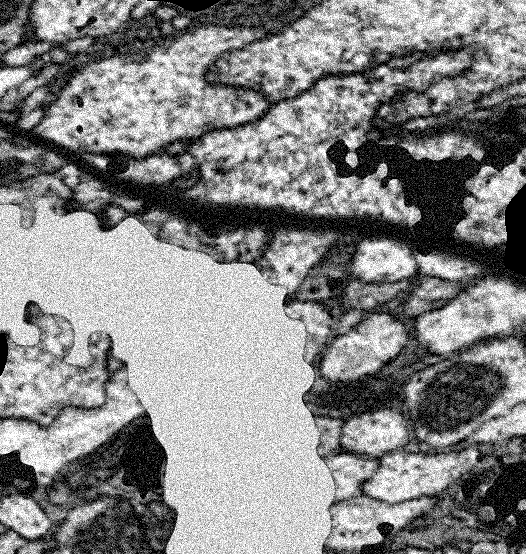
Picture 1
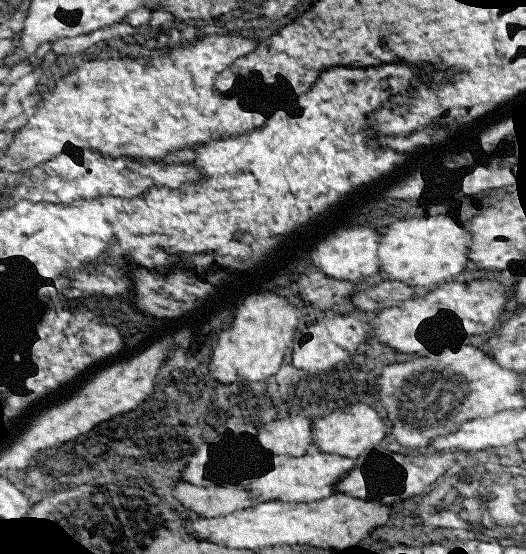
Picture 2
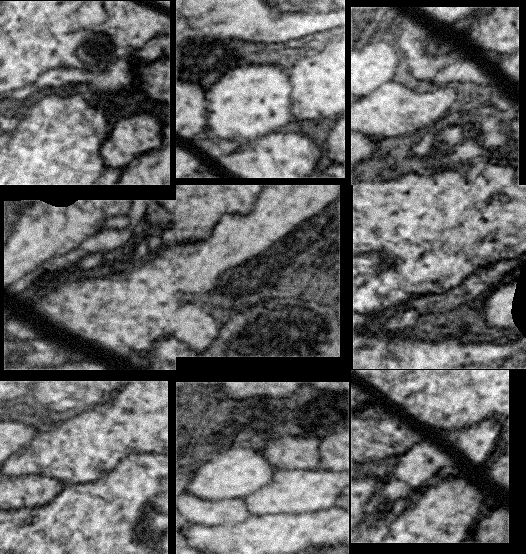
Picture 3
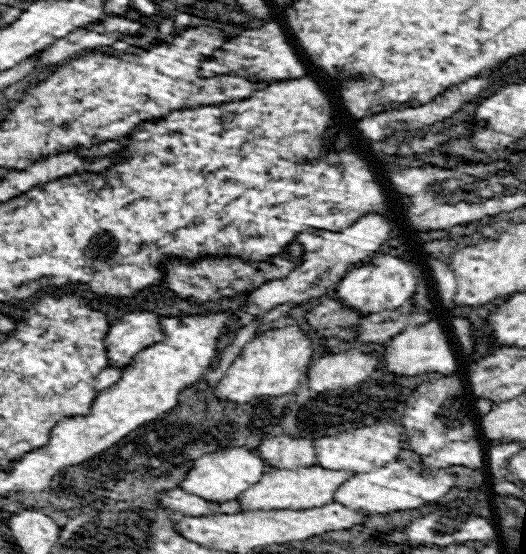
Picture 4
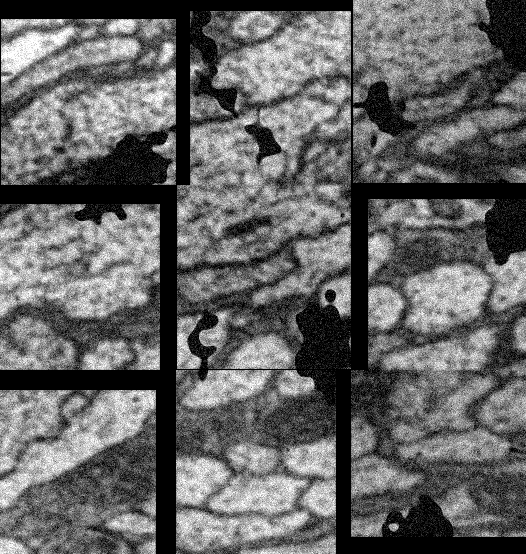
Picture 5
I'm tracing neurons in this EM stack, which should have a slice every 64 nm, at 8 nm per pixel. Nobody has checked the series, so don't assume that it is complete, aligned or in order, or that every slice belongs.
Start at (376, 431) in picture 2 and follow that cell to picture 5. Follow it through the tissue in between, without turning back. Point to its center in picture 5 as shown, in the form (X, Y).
(330, 456)

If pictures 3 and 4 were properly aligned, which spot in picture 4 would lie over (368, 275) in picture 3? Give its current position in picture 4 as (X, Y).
(350, 90)

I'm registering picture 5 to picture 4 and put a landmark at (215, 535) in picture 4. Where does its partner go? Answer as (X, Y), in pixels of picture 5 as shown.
(190, 538)

